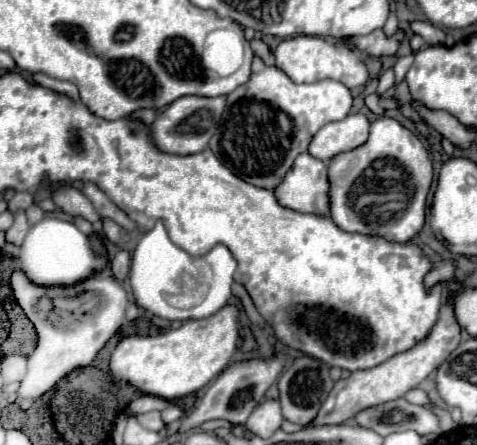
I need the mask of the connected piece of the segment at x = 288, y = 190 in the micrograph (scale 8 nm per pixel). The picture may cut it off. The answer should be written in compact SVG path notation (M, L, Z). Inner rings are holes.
M299 154L285 182L277 186L275 198L281 206L303 214L331 216L327 164L309 154Z

